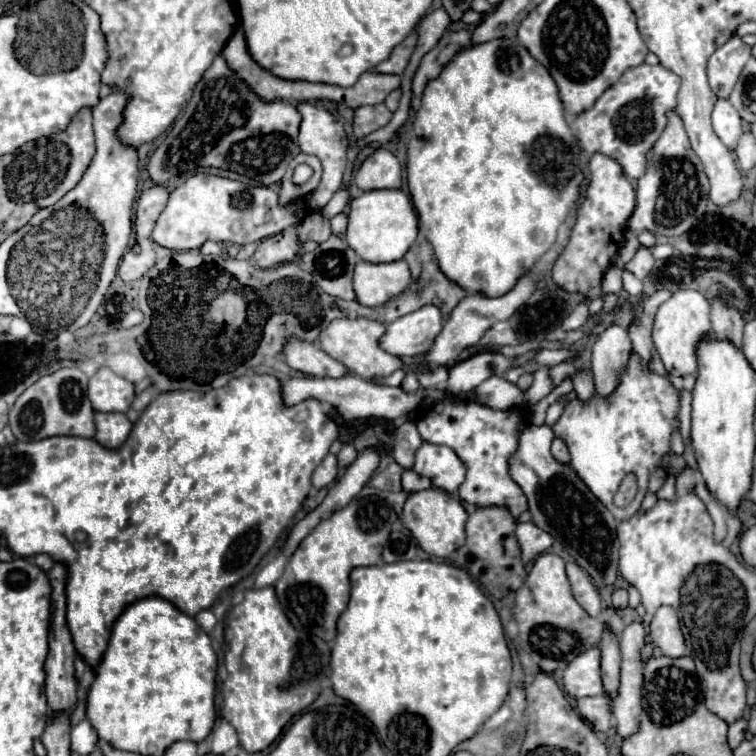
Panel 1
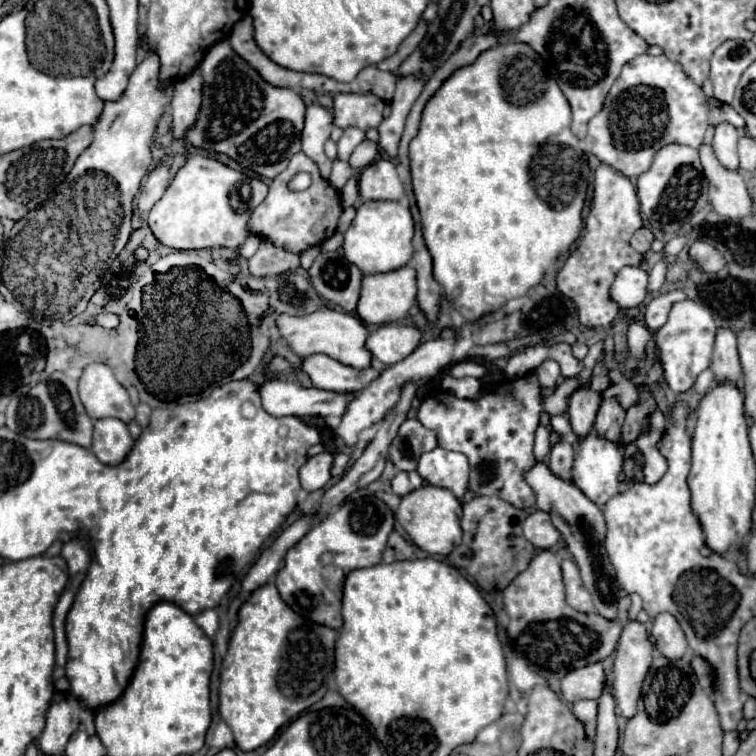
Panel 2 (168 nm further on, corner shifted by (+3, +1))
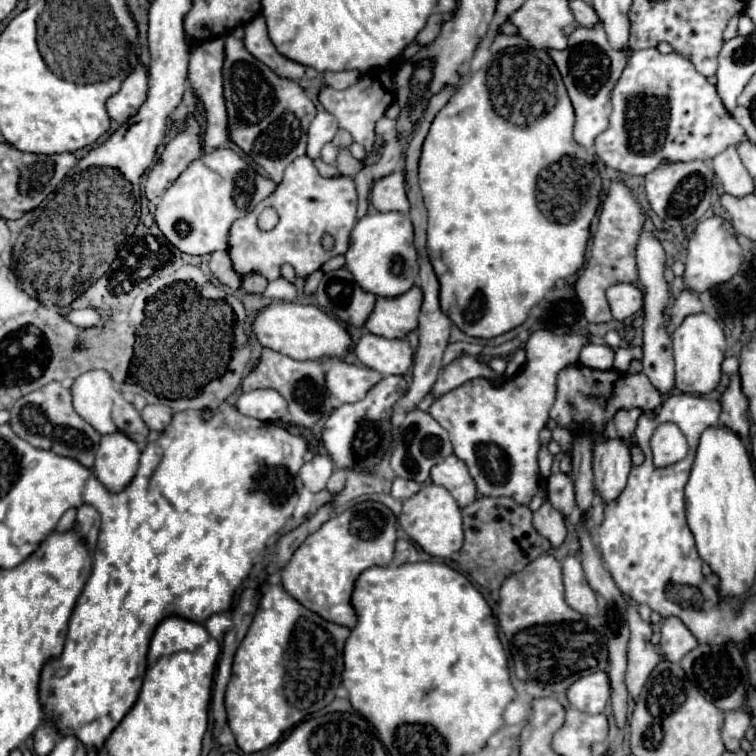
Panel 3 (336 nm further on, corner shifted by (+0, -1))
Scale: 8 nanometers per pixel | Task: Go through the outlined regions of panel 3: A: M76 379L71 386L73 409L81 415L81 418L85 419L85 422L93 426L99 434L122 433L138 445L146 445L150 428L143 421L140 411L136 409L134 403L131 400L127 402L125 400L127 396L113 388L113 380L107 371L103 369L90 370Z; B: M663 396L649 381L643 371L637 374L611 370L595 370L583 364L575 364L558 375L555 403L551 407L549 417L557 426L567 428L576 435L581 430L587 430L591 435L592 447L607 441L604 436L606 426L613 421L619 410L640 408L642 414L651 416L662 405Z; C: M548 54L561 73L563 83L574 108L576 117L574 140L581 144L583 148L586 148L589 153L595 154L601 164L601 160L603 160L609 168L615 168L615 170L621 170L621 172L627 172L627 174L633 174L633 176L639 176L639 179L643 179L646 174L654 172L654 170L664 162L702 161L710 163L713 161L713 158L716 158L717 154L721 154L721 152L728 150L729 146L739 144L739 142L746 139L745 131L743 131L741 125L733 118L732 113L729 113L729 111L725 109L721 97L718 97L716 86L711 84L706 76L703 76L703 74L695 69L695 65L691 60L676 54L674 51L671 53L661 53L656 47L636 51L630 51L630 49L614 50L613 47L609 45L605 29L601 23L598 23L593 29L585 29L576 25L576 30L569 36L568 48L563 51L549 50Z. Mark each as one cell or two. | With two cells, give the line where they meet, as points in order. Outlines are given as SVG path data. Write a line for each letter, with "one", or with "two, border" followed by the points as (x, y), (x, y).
A: one
B: one
C: two, border (632, 51), (612, 88), (612, 109), (608, 125), (594, 140), (594, 153)

